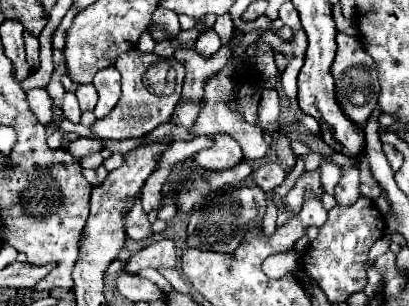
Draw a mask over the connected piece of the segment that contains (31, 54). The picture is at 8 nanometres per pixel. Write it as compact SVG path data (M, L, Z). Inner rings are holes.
M25 30L23 36L25 36L27 62L29 62L29 66L31 66L33 70L37 70L37 68L39 68L39 40L37 40L37 36L33 36L29 30Z

